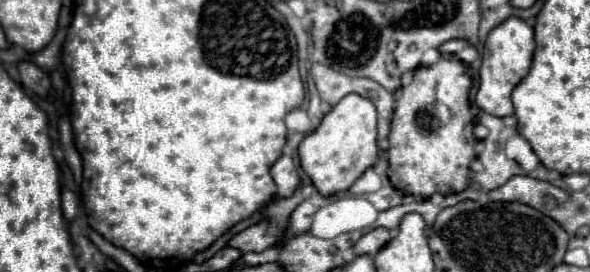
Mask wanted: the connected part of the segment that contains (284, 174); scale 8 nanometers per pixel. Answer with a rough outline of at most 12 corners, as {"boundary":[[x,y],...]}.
{"boundary":[[291,156],[271,166],[277,198],[293,196],[299,184]]}

